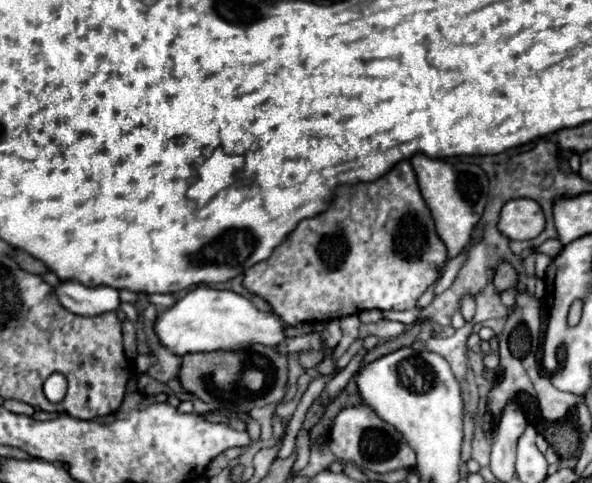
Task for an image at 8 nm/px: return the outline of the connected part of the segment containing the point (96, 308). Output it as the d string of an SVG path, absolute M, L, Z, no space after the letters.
M62 281L54 287L58 303L76 315L100 315L116 311L120 305L118 291L112 287L86 287L78 281Z

